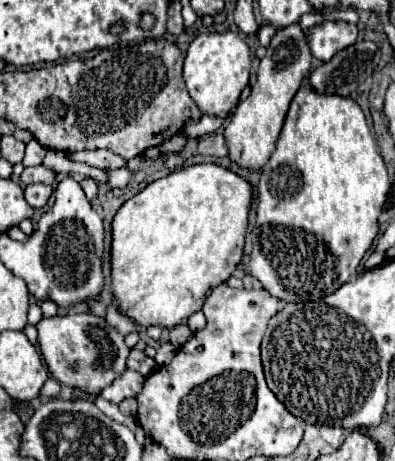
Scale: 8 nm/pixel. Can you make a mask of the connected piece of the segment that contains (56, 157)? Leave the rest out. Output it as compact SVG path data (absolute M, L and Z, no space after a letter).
M48 151L46 157L44 157L44 165L54 169L56 173L64 175L64 173L80 173L82 177L92 177L100 183L104 183L104 171L102 169L96 169L96 167L90 167L86 163L76 163L76 161L68 161L64 153L60 151Z

